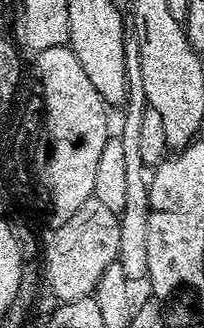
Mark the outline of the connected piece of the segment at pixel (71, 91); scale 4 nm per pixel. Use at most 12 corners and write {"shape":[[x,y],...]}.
{"shape":[[66,44],[42,52],[54,204],[94,194],[106,101]]}

